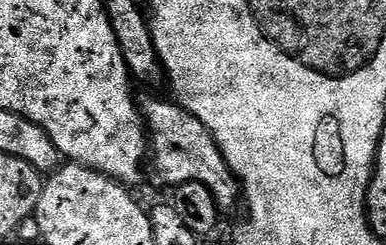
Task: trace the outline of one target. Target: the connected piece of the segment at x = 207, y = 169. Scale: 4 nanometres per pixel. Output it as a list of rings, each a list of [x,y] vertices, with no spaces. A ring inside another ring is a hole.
[[[149,98],[146,102],[140,103],[151,147],[151,166],[153,162],[153,170],[157,173],[158,180],[166,182],[166,187],[169,188],[182,186],[188,182],[198,182],[209,189],[211,196],[215,196],[218,211],[225,212],[225,210],[235,209],[237,202],[239,206],[239,199],[243,194],[241,184],[238,178],[233,175],[233,169],[227,164],[227,160],[217,147],[217,142],[211,136],[211,132],[195,115],[187,112],[182,106],[178,106],[176,101],[168,101],[164,102],[161,98]]]

